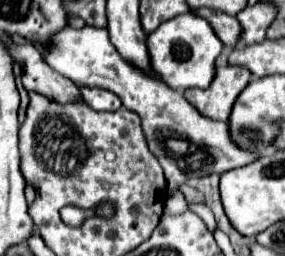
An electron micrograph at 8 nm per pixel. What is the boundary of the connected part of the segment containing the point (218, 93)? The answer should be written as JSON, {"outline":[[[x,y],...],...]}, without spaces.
{"outline":[[[223,43],[223,51],[215,63],[216,74],[208,89],[184,91],[186,101],[202,111],[202,115],[206,115],[208,119],[228,121],[236,97],[242,93],[252,77],[250,71],[246,71],[244,67],[229,65],[228,57],[233,50]]]}

